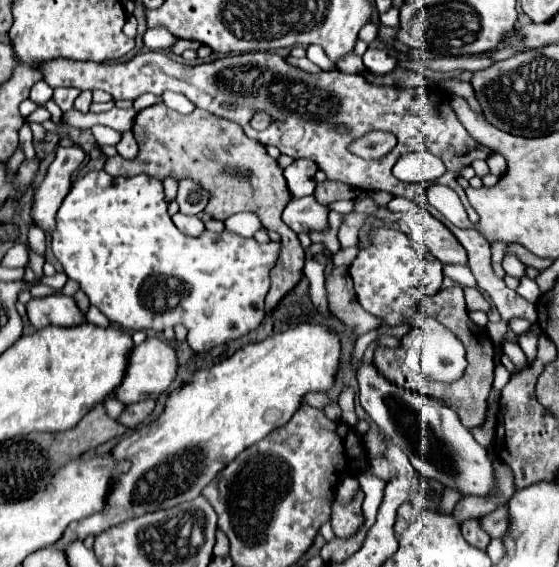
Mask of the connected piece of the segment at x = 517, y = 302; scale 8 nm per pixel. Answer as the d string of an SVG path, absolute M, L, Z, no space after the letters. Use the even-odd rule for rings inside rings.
M143 52L135 56L133 60L125 64L117 62L75 62L75 60L51 60L41 66L43 80L49 82L53 88L65 86L65 88L79 88L79 90L105 90L113 96L113 100L135 100L137 96L151 92L161 96L165 90L179 92L187 96L197 108L203 108L211 114L223 116L227 120L237 122L249 138L259 140L265 146L277 146L281 154L297 158L313 160L319 170L325 172L327 180L343 182L353 188L365 190L365 192L377 192L385 190L393 196L405 196L413 202L417 202L421 208L425 208L431 216L441 220L461 242L461 246L469 254L469 268L477 280L477 288L489 294L491 302L499 310L500 323L492 326L489 332L492 341L499 345L505 336L508 323L511 318L525 318L529 322L537 322L537 308L535 304L521 298L515 290L509 290L503 280L499 280L493 274L491 268L491 250L487 238L475 230L477 228L477 212L471 208L465 190L457 184L457 172L465 166L471 166L473 160L487 160L493 150L487 146L481 146L475 138L469 136L469 132L461 126L457 120L453 108L449 106L449 94L443 94L439 90L419 86L419 88L399 88L399 86L377 86L363 78L363 74L343 74L339 70L331 72L319 72L309 74L301 68L291 66L285 58L271 54L271 52L249 52L239 56L227 56L215 62L199 64L199 66L187 66L177 64L171 58L167 58L161 52ZM223 104L231 104L233 110L223 108ZM257 112L265 112L271 116L271 124L267 130L257 132L249 126L251 118ZM339 126L345 126L347 132L337 132ZM371 130L387 130L397 136L397 146L387 156L379 160L363 160L357 158L347 150L347 144L363 136ZM427 150L443 160L445 174L441 180L435 180L435 184L443 184L453 188L473 224L469 230L461 230L453 226L439 210L435 210L427 200L427 188L431 184L405 184L397 180L391 174L391 168L395 166L397 158L407 152Z

